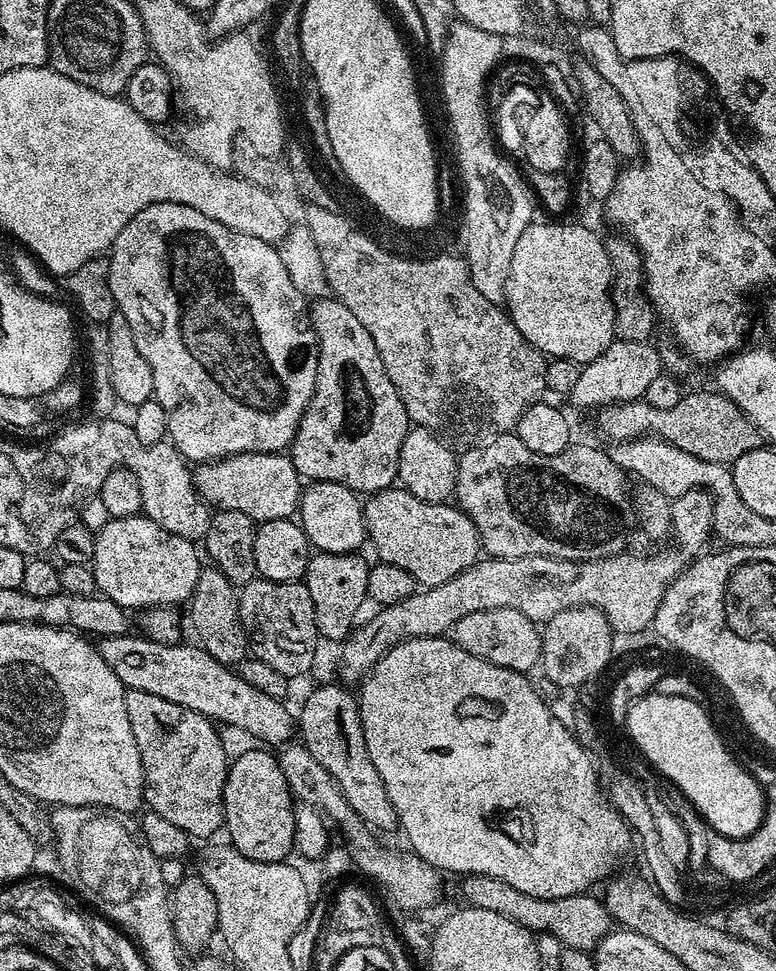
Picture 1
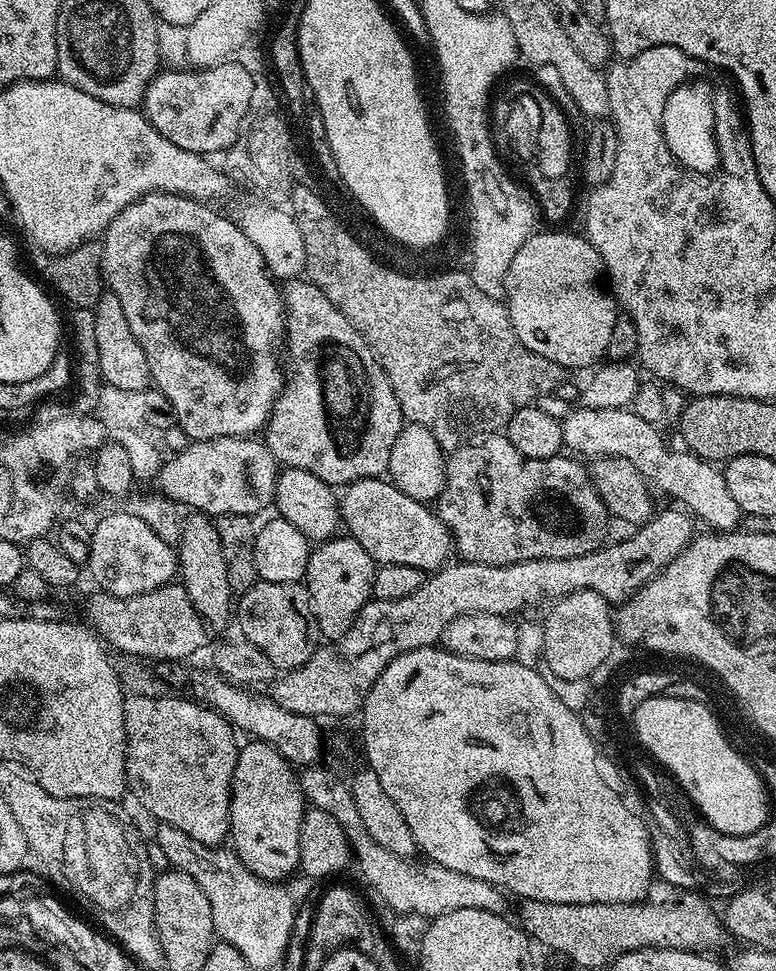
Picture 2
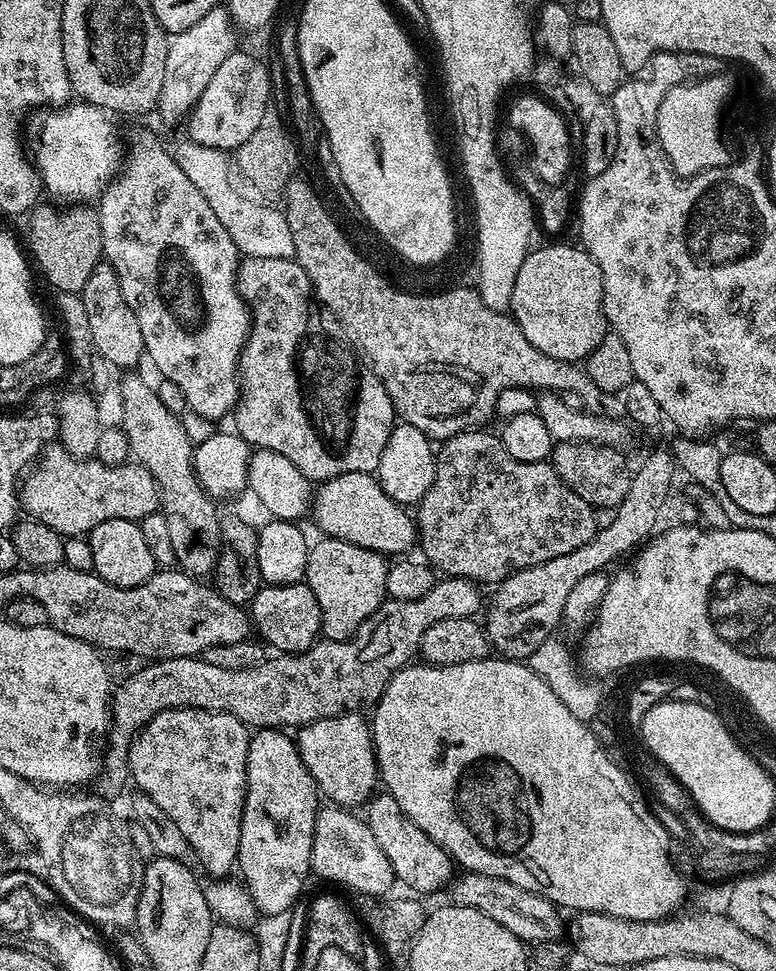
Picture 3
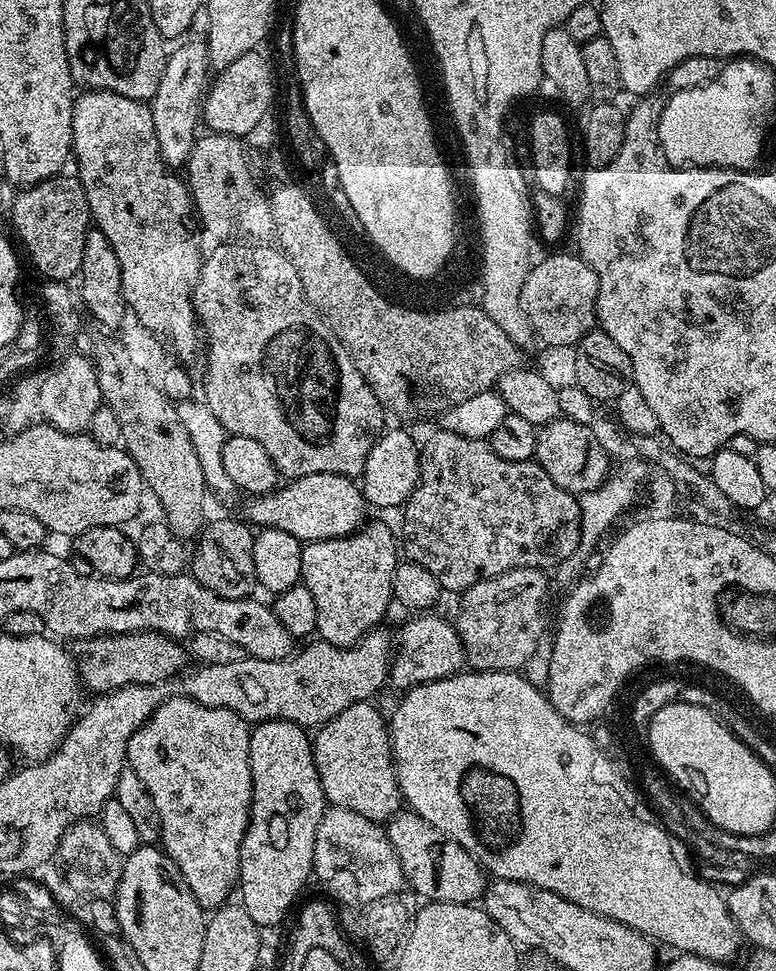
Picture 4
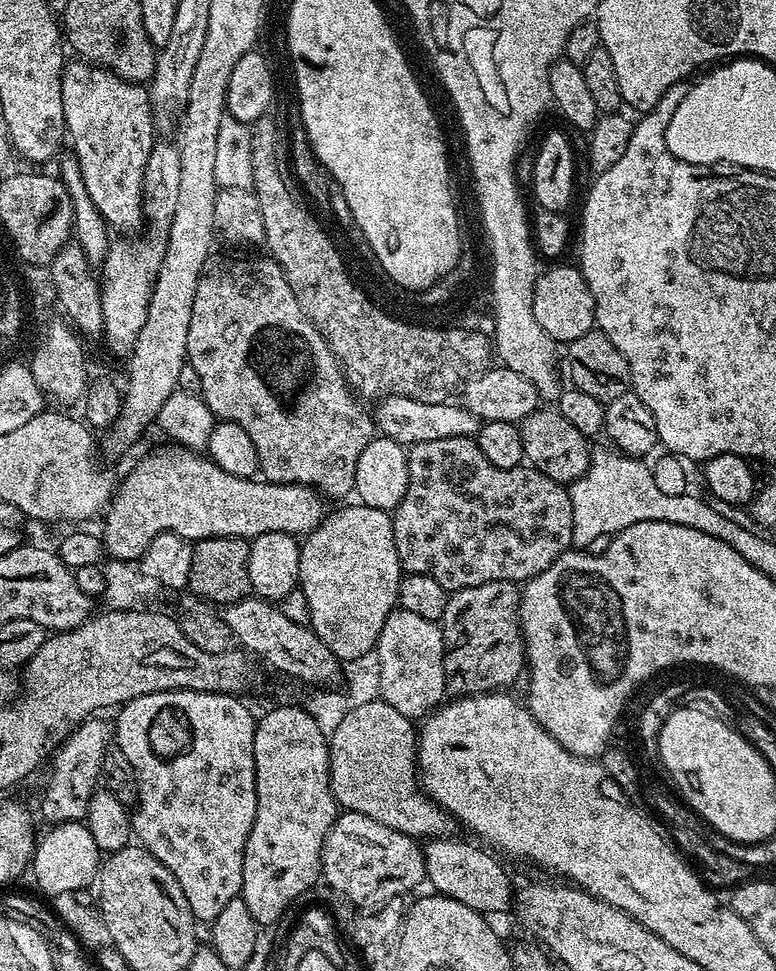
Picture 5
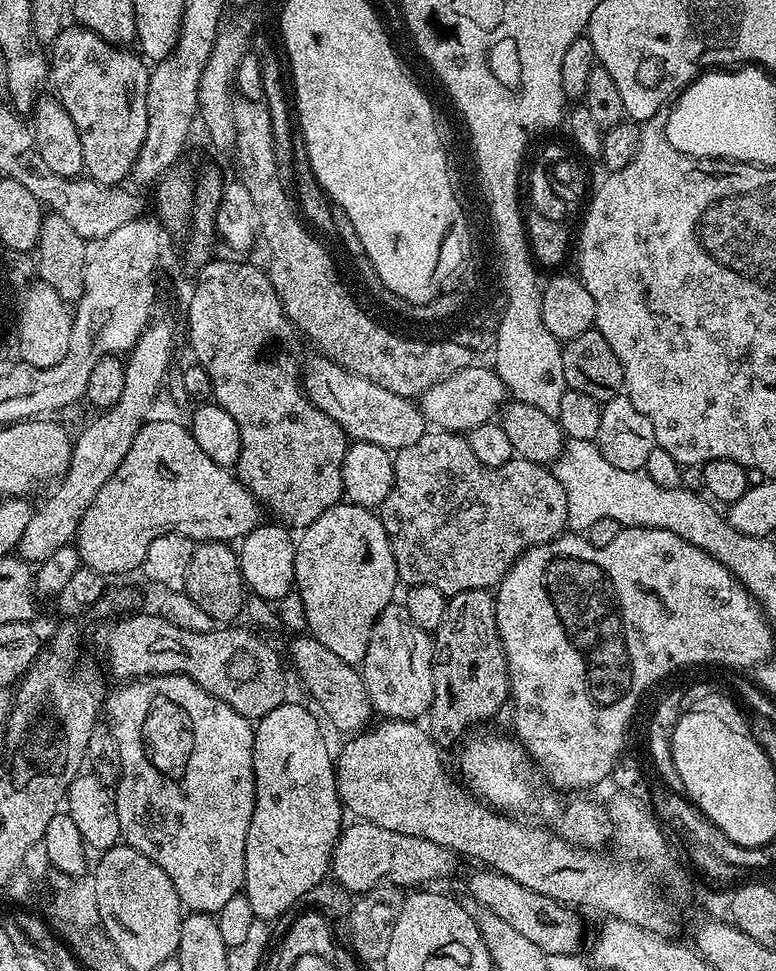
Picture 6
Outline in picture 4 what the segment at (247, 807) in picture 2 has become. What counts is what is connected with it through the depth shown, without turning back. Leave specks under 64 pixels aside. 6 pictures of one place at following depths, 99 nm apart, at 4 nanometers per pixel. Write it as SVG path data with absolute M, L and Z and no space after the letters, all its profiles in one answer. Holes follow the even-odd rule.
M261 720L251 729L252 737L250 738L250 770L252 771L252 813L248 819L248 829L244 835L242 842L242 854L240 855L240 878L238 881L238 897L239 903L246 910L246 914L250 914L250 918L254 918L254 922L259 924L261 929L266 927L277 927L282 925L284 915L292 908L292 903L300 896L300 891L308 884L308 879L313 879L312 863L314 862L314 838L318 834L318 822L322 822L324 817L324 809L326 801L324 799L324 791L322 790L322 782L320 775L316 769L314 762L314 754L312 753L312 740L309 733L300 725L294 722L286 722L285 720Z

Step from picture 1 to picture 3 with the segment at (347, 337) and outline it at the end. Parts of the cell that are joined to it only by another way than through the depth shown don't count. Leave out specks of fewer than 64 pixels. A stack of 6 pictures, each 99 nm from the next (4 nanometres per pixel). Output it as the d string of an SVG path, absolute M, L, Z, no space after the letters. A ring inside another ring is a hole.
M246 256L241 259L236 268L236 289L245 304L248 305L250 313L248 337L244 343L244 349L240 351L238 369L240 394L234 409L236 435L241 436L253 449L274 450L274 454L282 454L284 457L290 458L290 462L294 462L294 466L298 466L298 470L302 470L304 477L313 482L323 482L338 474L350 474L351 472L375 473L378 462L382 458L382 450L386 450L386 438L390 438L393 428L398 423L396 411L390 402L390 394L386 394L386 386L382 386L380 379L372 373L372 369L362 362L361 357L339 335L336 337L324 325L323 318L316 313L317 305L314 303L312 283L306 270L302 270L302 266L294 258L287 260L286 258L250 258Z

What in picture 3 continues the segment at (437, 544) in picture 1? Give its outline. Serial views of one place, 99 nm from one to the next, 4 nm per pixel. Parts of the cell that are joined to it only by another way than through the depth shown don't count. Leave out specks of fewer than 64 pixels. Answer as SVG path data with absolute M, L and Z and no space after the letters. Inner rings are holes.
M370 472L338 474L323 481L315 489L310 516L311 519L316 519L316 524L324 531L321 533L325 537L350 542L388 558L411 553L408 551L414 548L418 540L416 521L409 509L394 502L394 498L390 498L386 490L382 490L375 475Z

